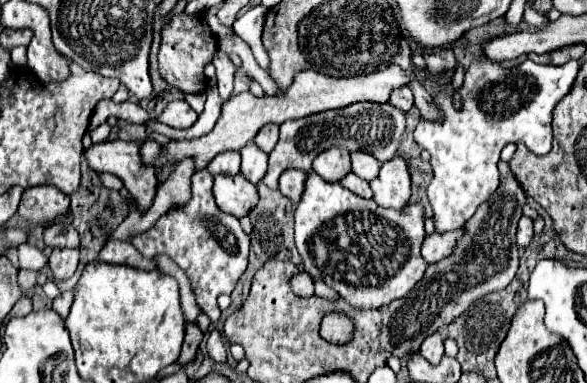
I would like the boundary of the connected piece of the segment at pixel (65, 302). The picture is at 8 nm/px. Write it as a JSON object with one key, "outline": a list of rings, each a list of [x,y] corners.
{"outline":[[[73,290],[61,294],[61,296],[57,296],[57,298],[53,300],[53,306],[51,306],[51,308],[53,308],[61,318],[65,318],[65,316],[67,316],[67,310],[71,308],[71,296],[73,296]]]}

